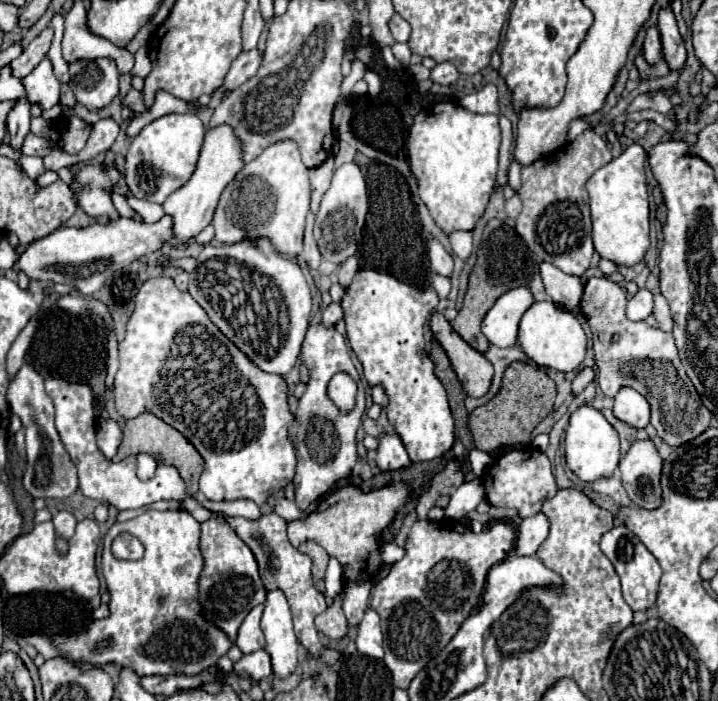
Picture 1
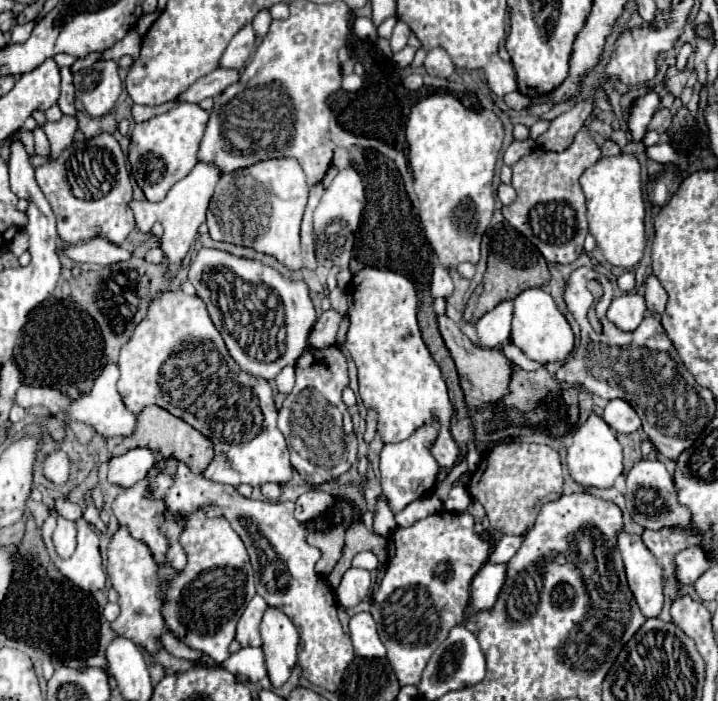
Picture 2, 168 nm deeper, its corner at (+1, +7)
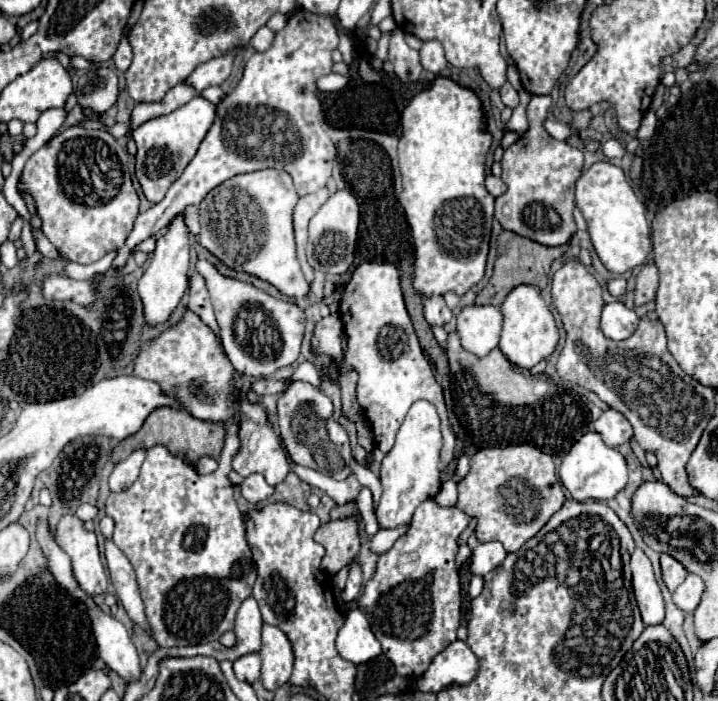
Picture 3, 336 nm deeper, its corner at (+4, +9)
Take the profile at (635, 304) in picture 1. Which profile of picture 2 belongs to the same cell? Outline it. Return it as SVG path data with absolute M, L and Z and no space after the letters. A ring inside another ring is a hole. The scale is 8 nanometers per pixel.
M624 293L616 297L608 309L610 321L614 321L620 329L632 331L640 325L646 313L646 301L638 293Z

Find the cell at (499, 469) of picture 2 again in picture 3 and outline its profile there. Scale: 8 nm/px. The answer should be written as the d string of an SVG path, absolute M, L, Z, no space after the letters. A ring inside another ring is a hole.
M531 445L487 447L471 459L469 475L459 481L457 507L475 515L475 535L481 543L499 541L507 553L515 553L525 541L535 537L541 527L557 513L565 501L555 465L549 455Z

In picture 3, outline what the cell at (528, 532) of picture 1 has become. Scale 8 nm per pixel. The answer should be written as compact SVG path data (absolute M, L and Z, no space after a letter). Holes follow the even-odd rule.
M479 543L469 555L469 573L471 575L487 575L493 571L503 559L507 551L503 551L501 543Z

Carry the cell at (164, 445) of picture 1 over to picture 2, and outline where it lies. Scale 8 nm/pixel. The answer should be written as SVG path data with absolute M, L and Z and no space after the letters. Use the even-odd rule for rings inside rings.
M150 405L138 413L134 433L130 437L124 437L124 441L114 449L114 455L122 455L134 447L148 447L148 449L162 453L166 457L174 457L174 459L186 463L190 467L190 471L196 475L202 473L214 457L214 449L202 433L198 433L194 427L186 425L182 419L166 413L164 409L158 409L158 405Z

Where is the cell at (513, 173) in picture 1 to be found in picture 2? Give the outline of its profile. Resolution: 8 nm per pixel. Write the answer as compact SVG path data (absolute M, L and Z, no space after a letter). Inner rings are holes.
M524 139L524 141L512 141L512 145L506 149L504 153L504 163L506 165L514 165L520 157L528 155L532 149L536 147L534 139Z

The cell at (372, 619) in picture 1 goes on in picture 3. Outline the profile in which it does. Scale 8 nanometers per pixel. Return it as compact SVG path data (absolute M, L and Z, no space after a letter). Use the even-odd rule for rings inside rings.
M359 609L347 613L343 627L337 635L337 651L343 659L361 665L369 659L375 659L381 653L381 645L375 639L369 621Z

